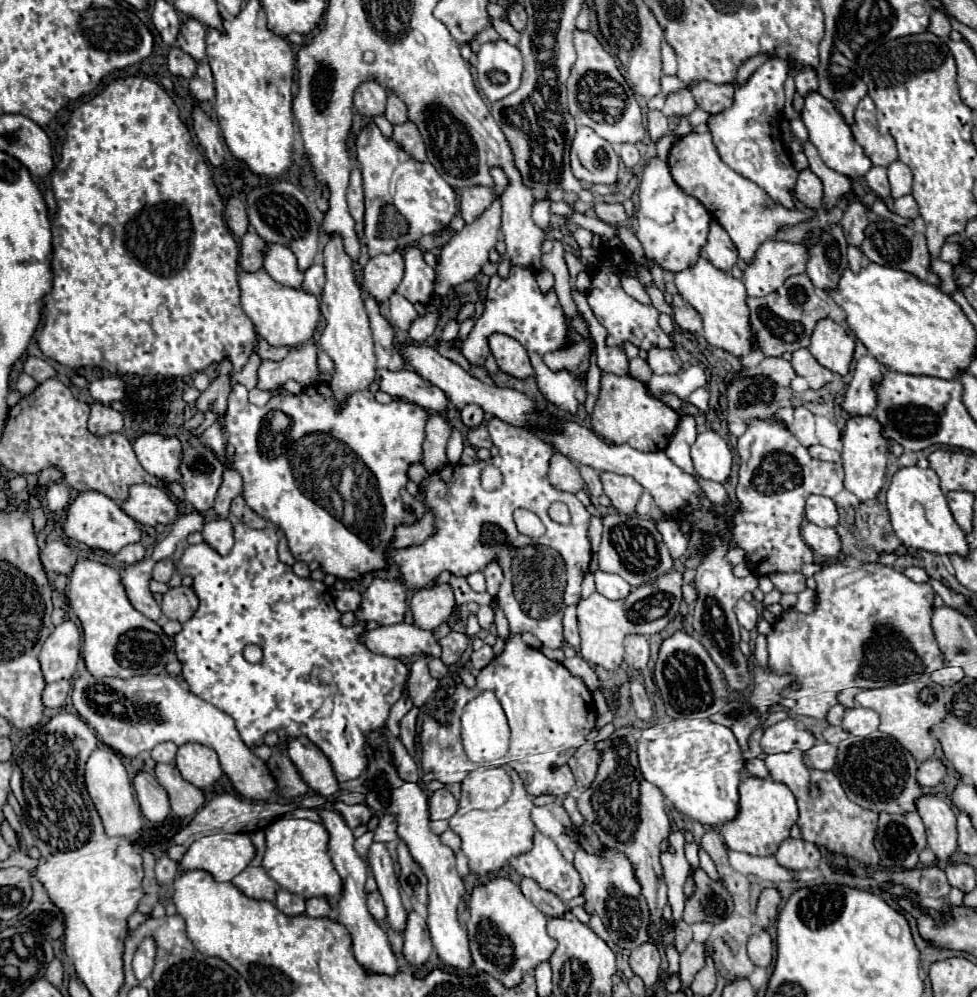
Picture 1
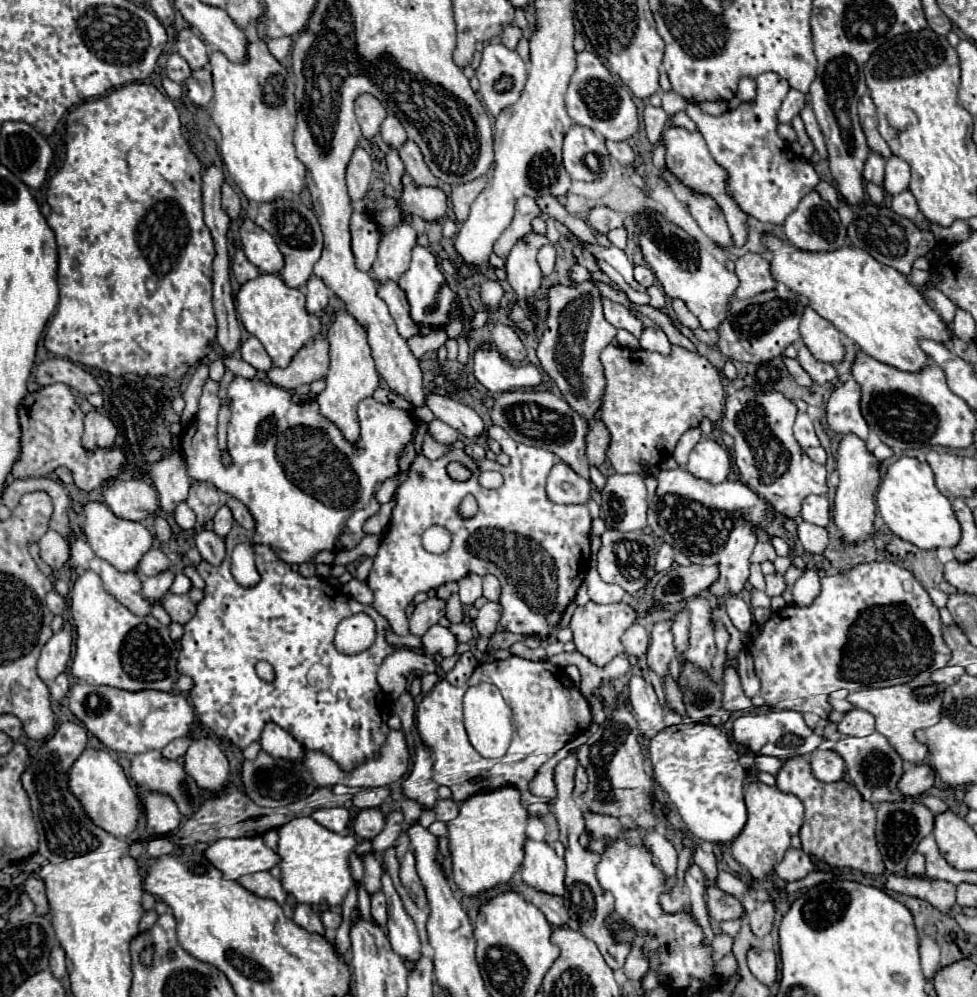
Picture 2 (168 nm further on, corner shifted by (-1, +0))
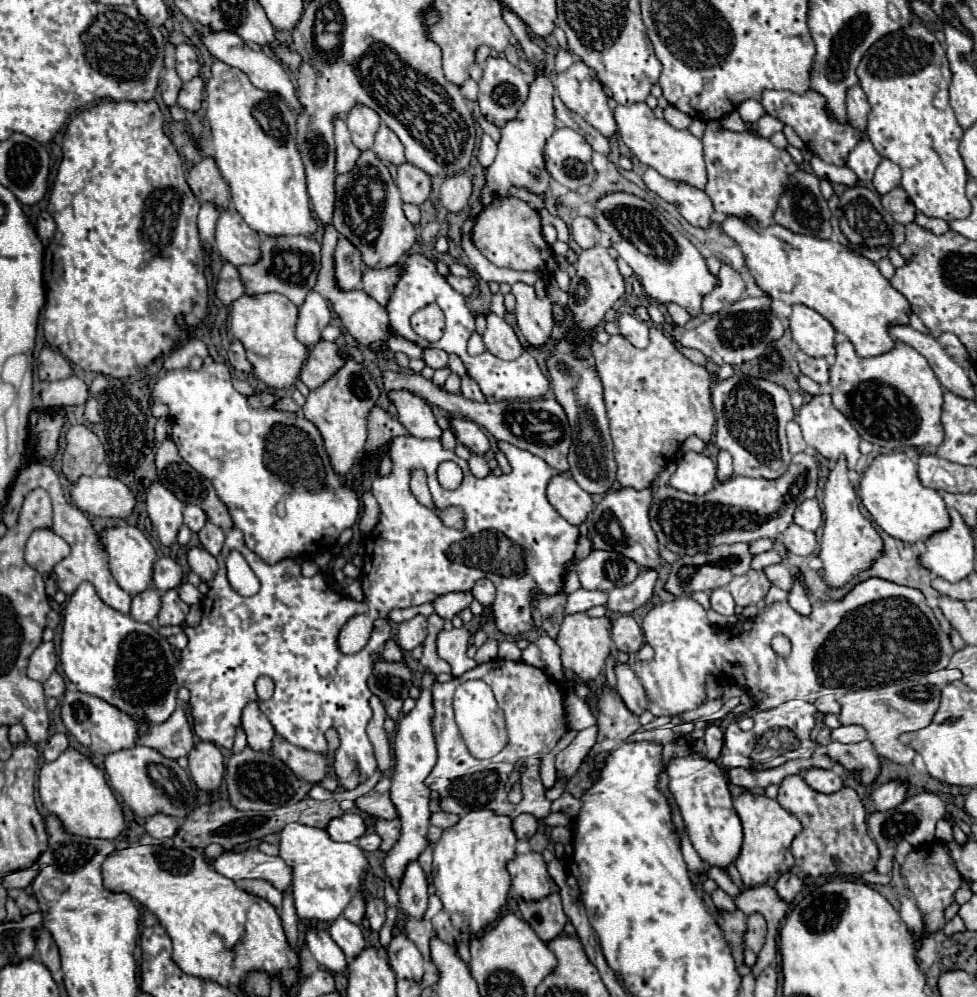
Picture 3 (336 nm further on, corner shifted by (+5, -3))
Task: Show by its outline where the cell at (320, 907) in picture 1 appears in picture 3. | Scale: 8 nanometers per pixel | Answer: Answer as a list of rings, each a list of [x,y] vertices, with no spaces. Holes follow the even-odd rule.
[[[338,917],[336,921],[332,921],[328,927],[328,933],[336,941],[336,945],[344,951],[344,955],[348,959],[354,959],[366,947],[360,925],[352,923],[344,917]]]

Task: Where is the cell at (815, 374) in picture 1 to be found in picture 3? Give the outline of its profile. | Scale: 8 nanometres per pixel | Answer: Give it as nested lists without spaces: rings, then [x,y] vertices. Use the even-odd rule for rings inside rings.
[[[798,351],[794,357],[796,357],[796,361],[800,365],[800,371],[804,375],[808,375],[812,381],[816,381],[820,385],[826,385],[828,383],[830,369],[828,369],[828,361],[826,359],[822,359],[822,357],[820,359],[814,359],[814,357],[810,357],[810,355],[802,353],[802,351]]]

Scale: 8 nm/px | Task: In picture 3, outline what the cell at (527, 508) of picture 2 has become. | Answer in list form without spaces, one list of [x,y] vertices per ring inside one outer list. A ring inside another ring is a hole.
[[[394,437],[392,447],[390,447],[390,457],[392,457],[392,473],[388,477],[376,477],[372,487],[374,487],[374,497],[380,505],[380,521],[378,525],[370,531],[370,535],[364,539],[366,553],[364,553],[364,567],[362,567],[362,589],[366,603],[370,607],[370,617],[388,617],[390,611],[394,609],[404,609],[412,605],[422,605],[428,601],[434,601],[440,595],[446,595],[450,591],[470,591],[472,585],[486,577],[490,579],[496,589],[496,625],[504,635],[518,635],[534,629],[534,619],[532,619],[532,597],[534,593],[542,593],[546,597],[556,595],[564,587],[564,573],[568,571],[568,563],[574,559],[576,551],[576,541],[578,541],[578,527],[570,525],[562,515],[554,511],[552,505],[546,501],[546,483],[548,479],[556,473],[548,463],[544,463],[540,457],[532,455],[530,451],[518,449],[510,443],[498,441],[500,451],[508,457],[508,463],[512,467],[510,473],[504,473],[496,477],[490,473],[484,479],[478,479],[472,475],[468,461],[460,459],[454,451],[448,451],[440,445],[438,439],[416,439],[416,437]],[[452,459],[456,461],[462,471],[464,471],[464,483],[456,491],[446,491],[440,487],[436,479],[436,467]],[[414,467],[424,467],[428,475],[428,487],[432,493],[432,501],[436,507],[462,507],[468,519],[468,527],[464,531],[454,531],[446,529],[442,521],[436,517],[432,509],[426,509],[420,505],[414,495],[410,493],[408,481],[410,481],[410,471]]]

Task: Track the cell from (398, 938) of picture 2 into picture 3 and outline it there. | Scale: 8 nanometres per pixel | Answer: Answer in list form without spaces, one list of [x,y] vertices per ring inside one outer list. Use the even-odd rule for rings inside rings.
[[[402,931],[394,933],[394,937],[388,945],[388,961],[398,979],[416,979],[418,981],[424,973],[422,953]]]

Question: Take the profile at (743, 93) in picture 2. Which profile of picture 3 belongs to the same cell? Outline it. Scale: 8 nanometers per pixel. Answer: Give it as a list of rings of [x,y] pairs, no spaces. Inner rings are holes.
[[[746,99],[738,105],[738,113],[746,123],[756,123],[756,119],[760,119],[760,115],[764,115],[764,109],[756,99]]]

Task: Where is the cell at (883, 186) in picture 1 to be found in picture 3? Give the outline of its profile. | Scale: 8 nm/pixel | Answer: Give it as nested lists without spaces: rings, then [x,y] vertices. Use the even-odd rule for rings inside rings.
[[[864,139],[850,151],[846,165],[858,175],[858,179],[862,183],[870,185],[874,179],[874,171],[880,165],[880,161],[882,161],[880,153],[874,149],[874,145],[868,139]]]

